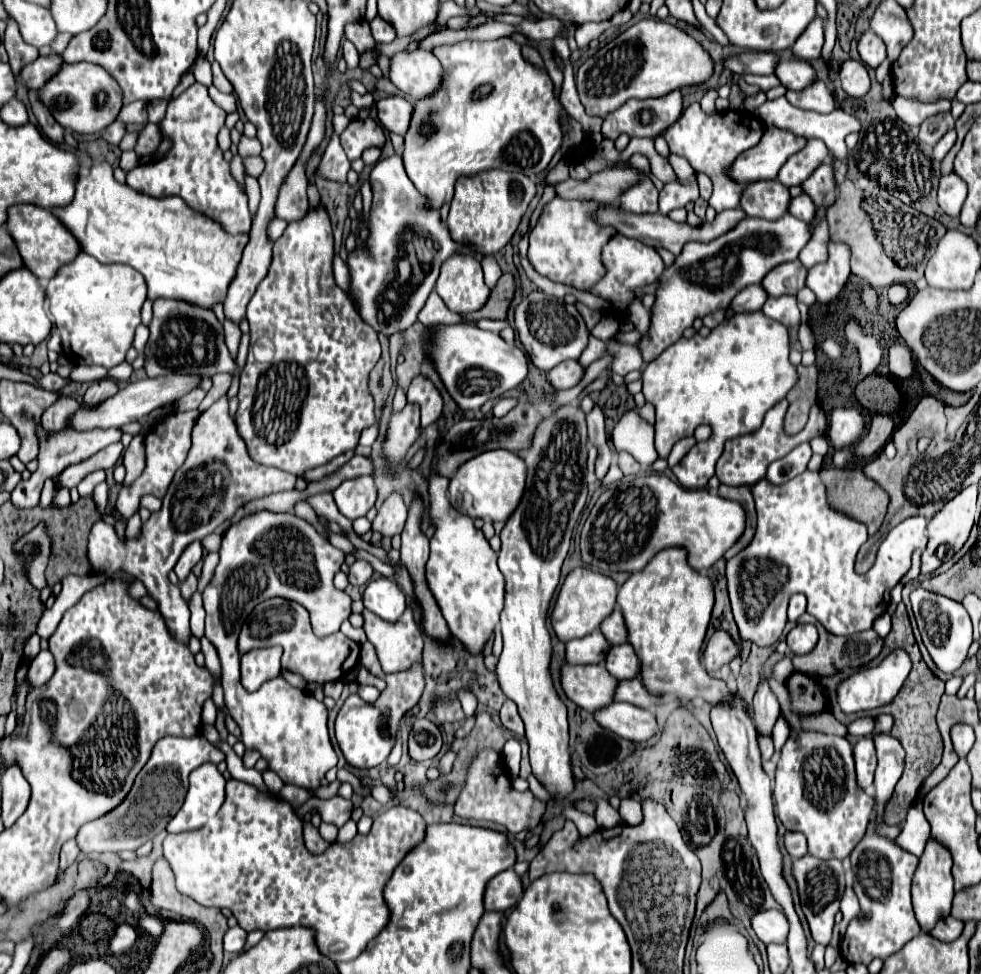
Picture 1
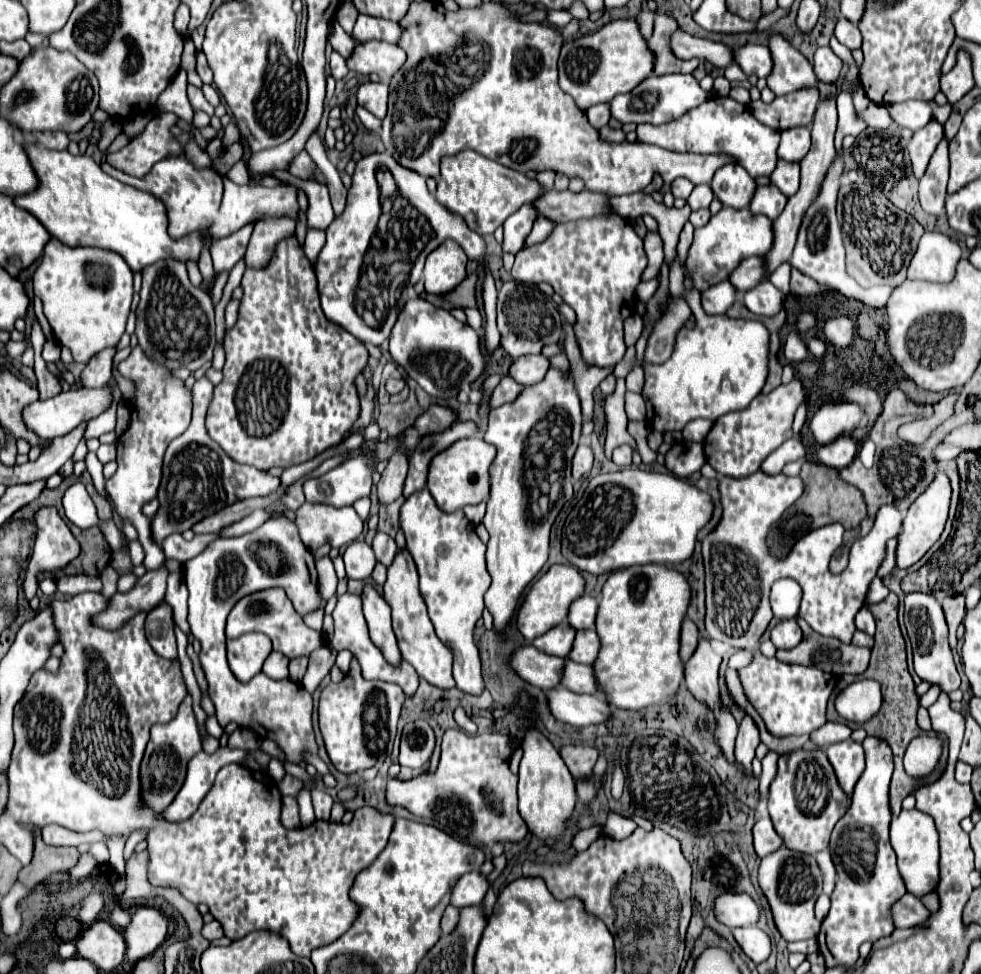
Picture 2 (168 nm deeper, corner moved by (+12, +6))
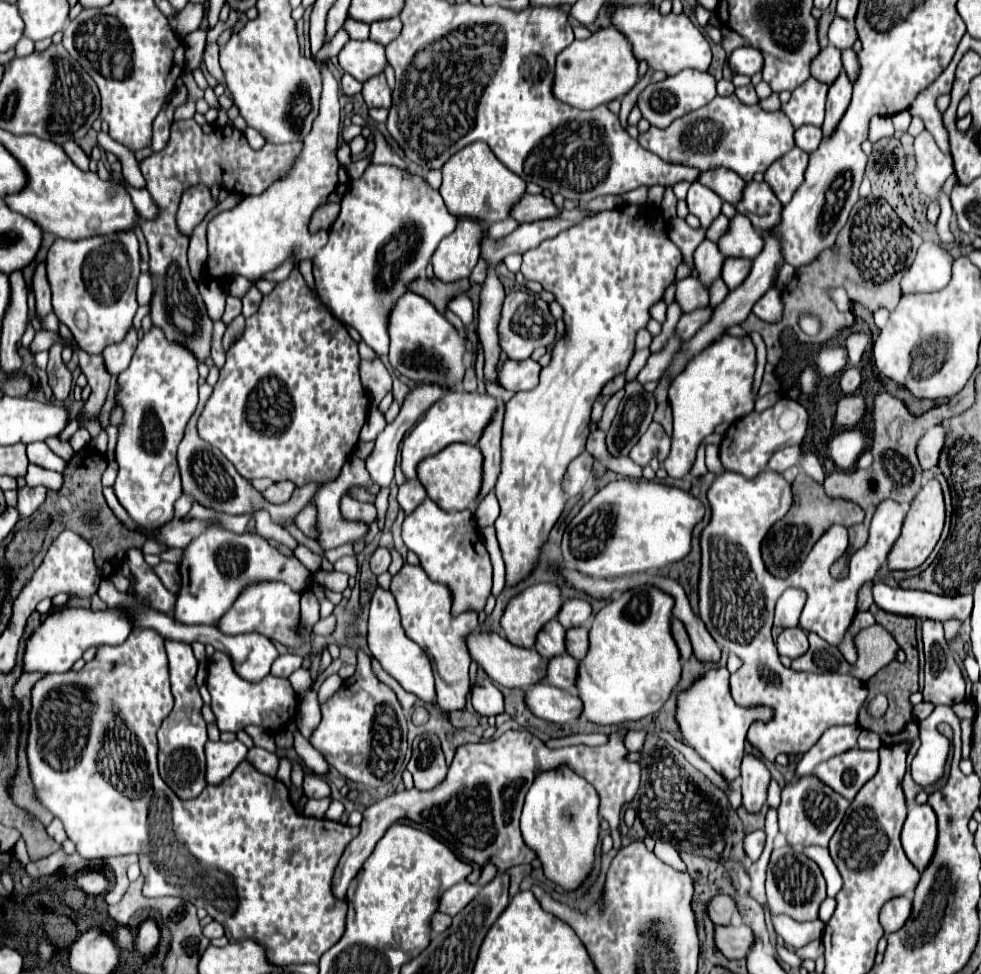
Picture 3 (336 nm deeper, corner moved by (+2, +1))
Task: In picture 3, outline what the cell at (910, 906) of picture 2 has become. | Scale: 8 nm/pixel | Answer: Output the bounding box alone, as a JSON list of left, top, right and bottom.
[879,896,911,934]

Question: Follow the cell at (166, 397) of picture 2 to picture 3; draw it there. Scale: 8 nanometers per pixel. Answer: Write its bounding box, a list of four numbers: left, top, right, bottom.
[113,326,199,528]

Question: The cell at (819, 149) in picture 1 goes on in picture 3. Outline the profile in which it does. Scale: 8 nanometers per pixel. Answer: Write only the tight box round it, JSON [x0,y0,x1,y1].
[795,124,823,154]

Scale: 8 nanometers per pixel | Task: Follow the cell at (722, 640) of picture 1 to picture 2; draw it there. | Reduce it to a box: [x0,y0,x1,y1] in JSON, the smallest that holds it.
[681,619,701,661]

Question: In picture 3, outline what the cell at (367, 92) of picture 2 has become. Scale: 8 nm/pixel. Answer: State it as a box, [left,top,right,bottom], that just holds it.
[361,72,391,108]

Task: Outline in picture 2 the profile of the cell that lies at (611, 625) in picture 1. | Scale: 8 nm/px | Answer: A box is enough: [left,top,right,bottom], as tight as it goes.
[567,595,599,629]

